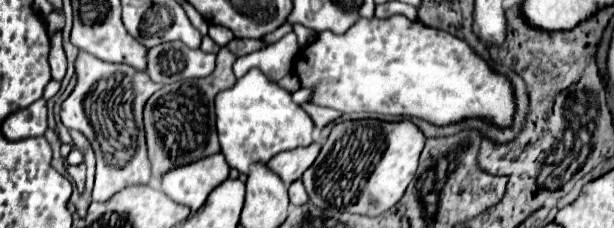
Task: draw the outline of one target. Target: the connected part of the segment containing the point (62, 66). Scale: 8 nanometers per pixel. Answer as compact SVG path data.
M54 34L50 38L50 66L52 66L52 78L62 80L66 74L66 54L62 50L62 40L60 34Z

